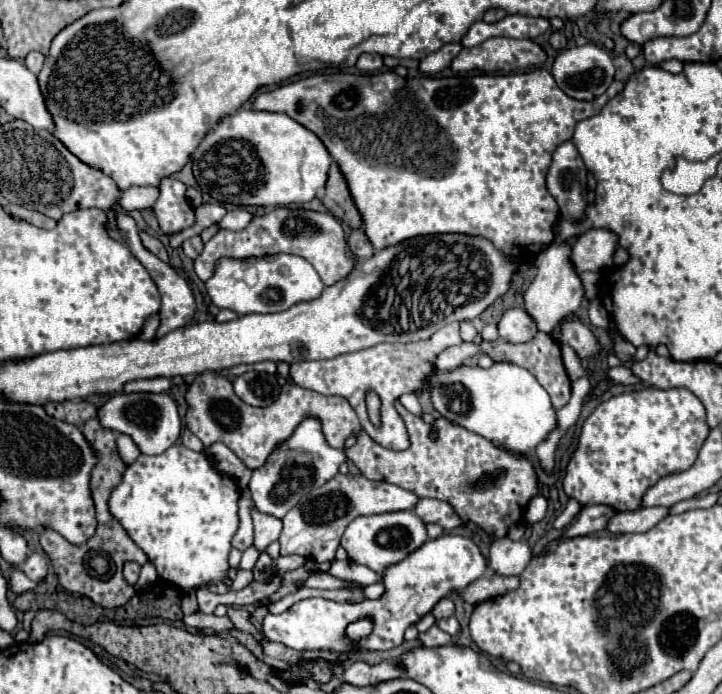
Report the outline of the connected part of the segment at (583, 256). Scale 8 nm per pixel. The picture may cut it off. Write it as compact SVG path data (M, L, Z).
M588 230L572 242L570 260L576 272L598 272L612 266L612 254L616 250L616 234L610 230Z

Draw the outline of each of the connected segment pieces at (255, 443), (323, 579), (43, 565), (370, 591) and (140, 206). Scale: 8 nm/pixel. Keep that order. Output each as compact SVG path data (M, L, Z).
M204 372L200 374L186 392L188 402L188 414L186 414L186 426L192 434L196 434L202 444L208 448L214 442L224 442L250 470L256 470L264 466L268 456L286 442L300 422L306 418L316 418L322 424L322 434L332 448L344 448L344 440L352 432L360 432L360 422L356 418L356 412L352 410L350 402L342 396L324 396L314 390L302 388L294 382L286 382L280 390L280 396L276 402L272 402L266 408L254 408L250 404L244 404L232 390L232 384L228 378L218 376L216 372Z
M310 572L308 580L304 580L304 586L312 586L312 588L344 588L344 586L350 586L350 584L354 584L354 582L332 578L326 572Z
M34 552L34 554L30 554L30 556L26 558L26 562L20 564L20 570L22 570L30 580L40 580L40 578L46 576L48 560L46 560L44 554Z
M378 582L378 584L370 584L370 586L364 586L364 588L358 588L358 586L350 586L350 590L356 590L356 592L364 594L366 598L380 598L380 594L384 592L384 586Z
M128 188L120 194L120 198L116 200L116 210L122 212L132 212L132 210L146 210L150 208L158 198L158 188Z

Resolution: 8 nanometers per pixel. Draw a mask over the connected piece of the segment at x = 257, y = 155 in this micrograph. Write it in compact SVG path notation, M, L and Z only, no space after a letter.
M240 108L236 114L222 118L220 124L210 130L196 152L192 154L194 178L202 192L210 194L214 200L230 206L292 206L310 202L320 188L324 188L328 178L328 168L332 156L324 144L296 120L286 114L258 112Z

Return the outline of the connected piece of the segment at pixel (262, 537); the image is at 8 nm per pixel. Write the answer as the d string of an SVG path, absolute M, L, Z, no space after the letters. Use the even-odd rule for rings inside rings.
M252 510L252 518L254 518L254 548L264 552L270 542L278 540L282 522L278 518L268 518L258 510Z

